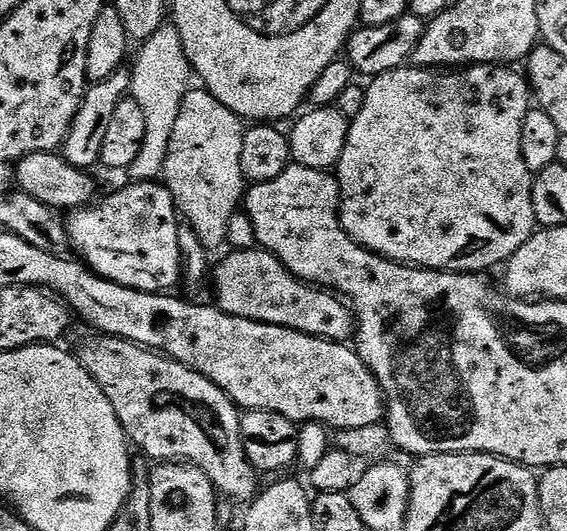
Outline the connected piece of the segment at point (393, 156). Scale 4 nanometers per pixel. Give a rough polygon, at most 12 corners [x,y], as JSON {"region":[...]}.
{"region":[[521,71],[365,85],[342,228],[485,273],[536,231]]}

